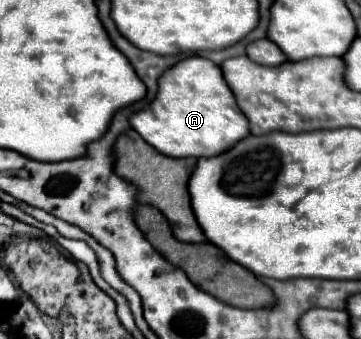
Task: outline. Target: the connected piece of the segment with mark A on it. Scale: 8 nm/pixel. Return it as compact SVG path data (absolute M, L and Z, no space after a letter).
M186 57L178 61L176 65L168 67L160 79L158 79L158 93L152 103L148 103L144 109L136 111L130 117L132 129L156 151L168 157L212 157L220 155L220 151L228 151L236 139L244 139L248 135L248 121L244 115L240 115L240 109L236 107L236 99L232 99L232 91L228 83L224 83L224 77L220 75L220 67L204 57Z

